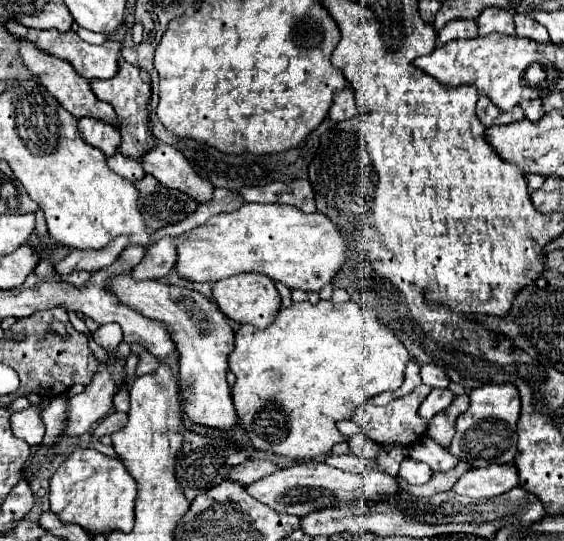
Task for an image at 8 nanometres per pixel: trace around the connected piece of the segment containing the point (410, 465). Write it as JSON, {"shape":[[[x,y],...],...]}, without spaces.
{"shape":[[[406,457],[402,463],[400,463],[400,471],[398,471],[398,477],[404,479],[406,483],[410,485],[424,485],[430,481],[432,477],[432,471],[426,463],[422,461],[416,461],[412,457]]]}

